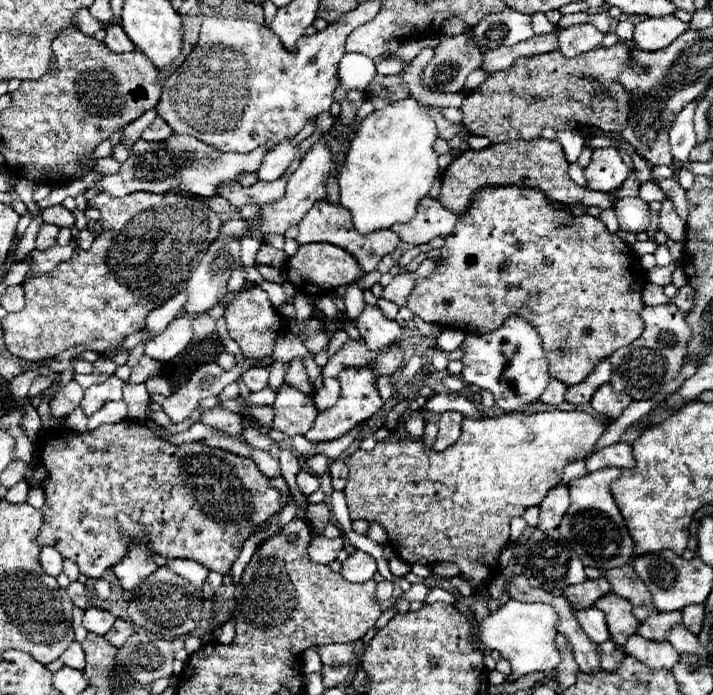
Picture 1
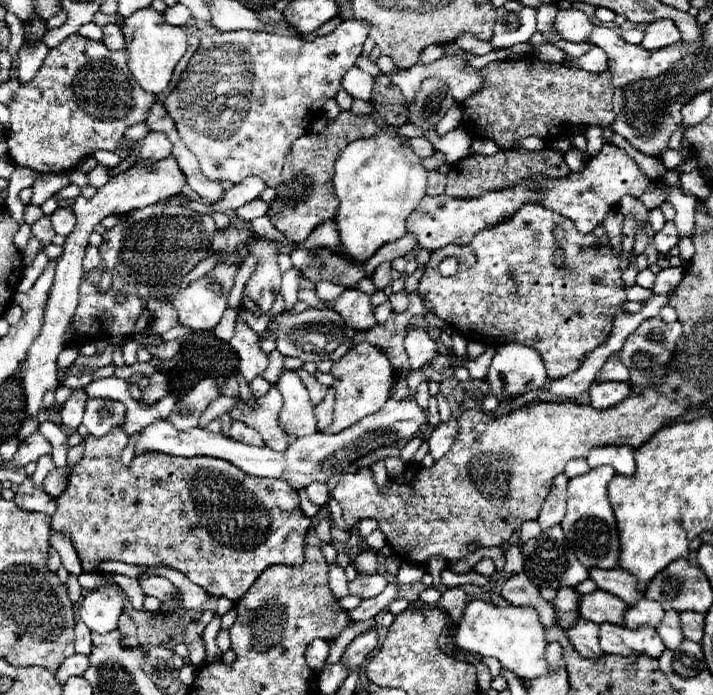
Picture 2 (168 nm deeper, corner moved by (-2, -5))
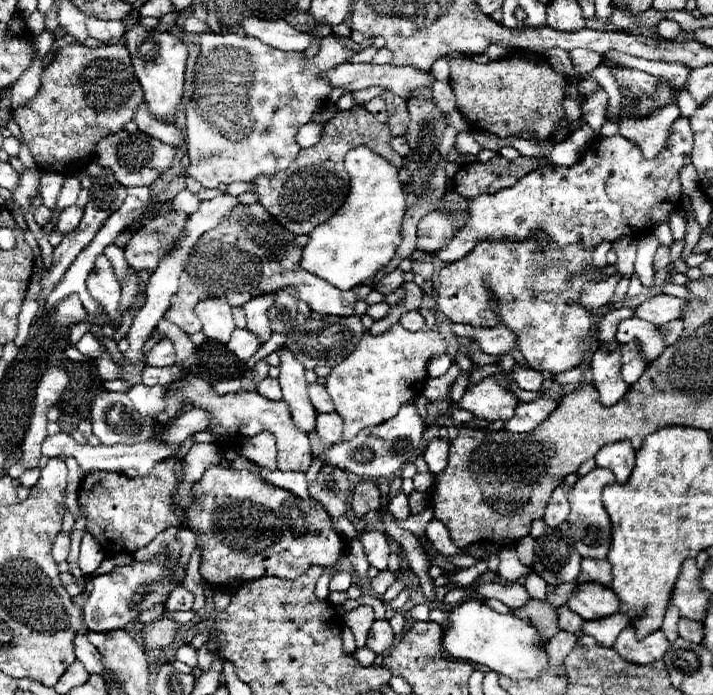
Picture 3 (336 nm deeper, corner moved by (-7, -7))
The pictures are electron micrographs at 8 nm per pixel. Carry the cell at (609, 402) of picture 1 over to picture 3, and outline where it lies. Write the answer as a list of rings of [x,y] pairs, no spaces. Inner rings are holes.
[[[610,341],[598,347],[590,357],[590,369],[594,375],[594,385],[600,393],[600,401],[604,405],[614,405],[626,395],[628,383],[624,383],[620,375],[620,343],[618,341]]]

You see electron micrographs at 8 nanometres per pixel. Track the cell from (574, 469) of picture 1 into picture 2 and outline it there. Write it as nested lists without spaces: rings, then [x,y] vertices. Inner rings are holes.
[[[573,459],[573,461],[569,461],[567,467],[565,467],[565,475],[571,479],[571,477],[575,477],[575,475],[581,475],[581,473],[589,471],[589,469],[591,469],[591,467],[587,465],[585,459]]]

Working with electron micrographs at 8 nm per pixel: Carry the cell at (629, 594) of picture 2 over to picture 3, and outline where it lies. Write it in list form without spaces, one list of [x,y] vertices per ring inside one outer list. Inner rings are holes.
[[[582,559],[582,569],[580,575],[576,577],[578,583],[586,583],[586,581],[598,581],[602,585],[610,585],[610,563],[604,559]]]

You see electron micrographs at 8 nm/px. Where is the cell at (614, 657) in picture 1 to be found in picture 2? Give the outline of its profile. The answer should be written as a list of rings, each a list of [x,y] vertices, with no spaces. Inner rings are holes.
[[[581,619],[575,627],[567,629],[567,637],[585,659],[601,659],[605,655],[599,647],[599,627],[587,619]]]

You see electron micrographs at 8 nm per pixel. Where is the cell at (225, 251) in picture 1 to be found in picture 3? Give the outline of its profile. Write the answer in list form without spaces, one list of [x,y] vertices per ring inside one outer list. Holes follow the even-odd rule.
[[[206,299],[196,305],[196,315],[202,321],[202,333],[218,343],[228,343],[236,329],[232,319],[232,307],[226,299]]]

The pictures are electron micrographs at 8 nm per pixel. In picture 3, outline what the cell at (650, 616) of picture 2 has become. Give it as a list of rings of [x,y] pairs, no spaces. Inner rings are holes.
[[[622,613],[608,615],[604,619],[594,619],[594,621],[584,621],[582,625],[582,635],[592,635],[598,639],[604,647],[612,647],[618,633],[630,625],[630,619]]]

